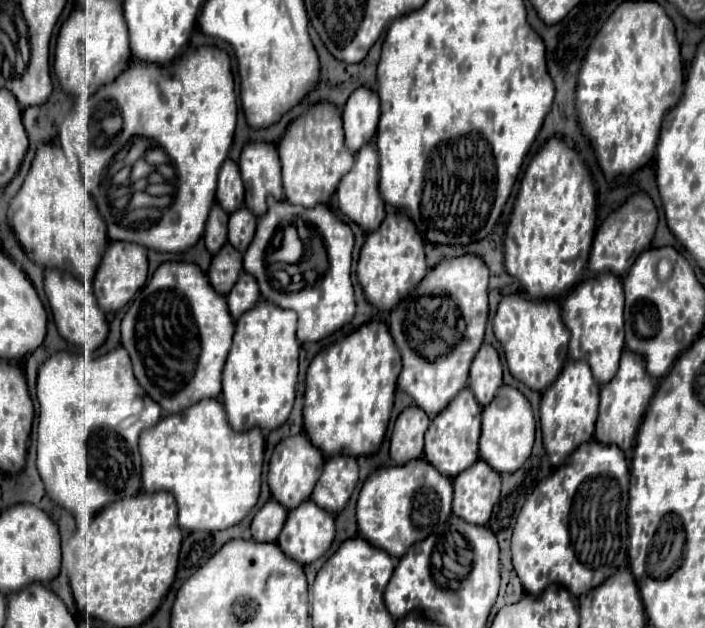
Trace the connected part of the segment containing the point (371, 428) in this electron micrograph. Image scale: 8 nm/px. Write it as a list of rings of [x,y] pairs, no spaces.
[[[383,321],[363,323],[345,337],[339,337],[319,351],[307,369],[303,407],[305,435],[309,435],[315,447],[325,451],[325,457],[341,451],[341,447],[353,451],[353,455],[375,453],[391,417],[399,371],[401,357]]]

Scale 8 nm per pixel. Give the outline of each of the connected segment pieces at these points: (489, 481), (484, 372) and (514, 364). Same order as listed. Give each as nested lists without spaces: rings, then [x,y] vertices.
[[[477,459],[473,467],[453,477],[453,513],[467,523],[485,525],[501,493],[501,475],[487,461]]]
[[[483,345],[477,351],[469,373],[469,387],[481,405],[487,405],[493,399],[501,387],[501,375],[503,367],[497,349],[493,345]]]
[[[519,293],[505,295],[497,307],[493,331],[505,349],[509,371],[513,373],[515,379],[523,381],[531,389],[545,391],[545,387],[553,383],[553,379],[559,375],[561,367],[569,357],[567,355],[569,329],[561,319],[559,303],[555,303],[553,299],[529,301]]]

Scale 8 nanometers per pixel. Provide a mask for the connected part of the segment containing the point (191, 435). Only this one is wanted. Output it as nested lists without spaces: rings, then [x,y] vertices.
[[[201,399],[179,413],[163,417],[139,437],[143,457],[143,489],[173,493],[179,507],[179,527],[187,531],[217,531],[239,523],[257,503],[261,491],[265,437],[259,427],[233,431],[219,399]]]

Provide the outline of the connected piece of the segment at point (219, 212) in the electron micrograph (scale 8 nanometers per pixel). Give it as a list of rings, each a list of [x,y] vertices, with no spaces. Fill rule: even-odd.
[[[215,203],[209,211],[209,219],[205,225],[205,245],[211,253],[217,253],[227,241],[227,221],[229,213],[219,203]]]

